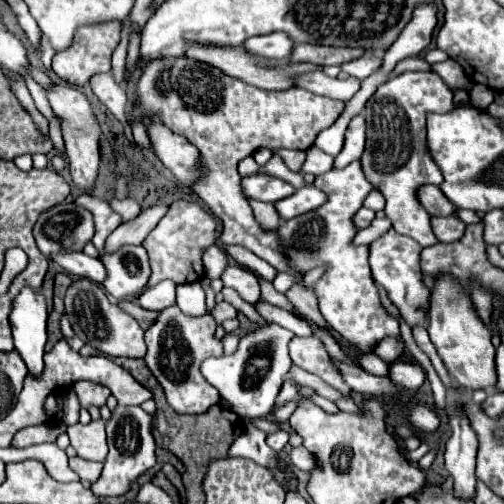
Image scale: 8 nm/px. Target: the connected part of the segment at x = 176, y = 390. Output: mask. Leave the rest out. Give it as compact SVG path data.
M168 306L144 334L148 346L144 360L164 388L168 404L178 414L202 414L220 402L218 390L214 390L214 386L210 386L200 374L200 364L206 358L222 356L222 342L214 338L216 328L218 324L210 314L188 316L178 306Z

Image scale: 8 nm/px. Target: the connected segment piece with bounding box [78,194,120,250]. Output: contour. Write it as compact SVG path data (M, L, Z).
M80 194L78 202L82 202L82 206L86 206L92 214L94 214L94 222L96 222L96 234L92 238L92 244L96 246L96 250L104 248L106 238L116 230L116 226L120 224L120 216L110 208L108 202L90 196L90 194Z

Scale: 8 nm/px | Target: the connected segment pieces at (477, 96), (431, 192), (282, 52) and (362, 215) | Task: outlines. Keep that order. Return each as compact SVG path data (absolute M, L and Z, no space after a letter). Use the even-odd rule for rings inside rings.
M475 83L470 91L470 100L473 106L485 110L494 102L494 91L485 85Z
M422 186L418 190L418 200L422 206L426 206L426 212L430 216L454 216L456 206L442 194L438 186Z
M268 34L262 38L250 38L244 42L248 54L264 60L288 60L292 52L292 40L286 34Z
M360 208L360 210L356 212L356 216L354 216L354 224L356 224L356 228L360 230L360 228L366 228L366 226L372 222L372 218L374 218L374 212L372 212L372 210Z

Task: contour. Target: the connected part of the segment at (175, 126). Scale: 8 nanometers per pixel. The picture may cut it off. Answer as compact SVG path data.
M164 58L147 64L136 82L136 100L136 106L126 116L128 126L132 120L146 122L146 114L154 114L164 126L186 136L198 148L200 176L192 184L192 190L206 202L214 218L220 220L222 230L218 242L240 244L272 264L278 272L290 270L276 232L264 232L254 222L250 204L240 190L238 162L262 146L268 150L308 150L316 136L338 120L346 104L302 88L280 92L260 90L190 58Z

